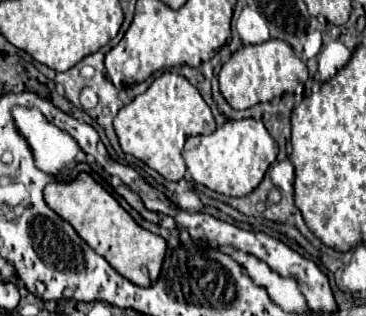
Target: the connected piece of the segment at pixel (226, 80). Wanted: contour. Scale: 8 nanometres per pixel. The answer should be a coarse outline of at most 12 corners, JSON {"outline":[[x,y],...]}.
{"outline":[[283,40],[239,48],[219,72],[235,110],[303,94],[305,62]]}

